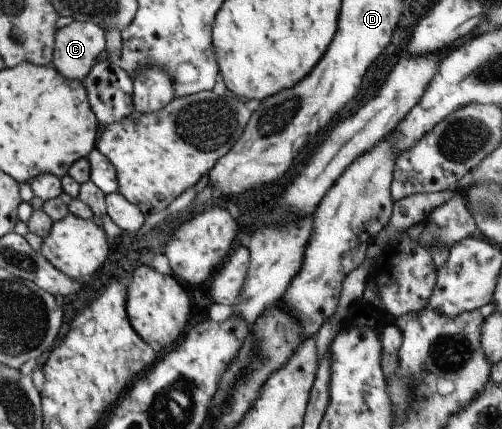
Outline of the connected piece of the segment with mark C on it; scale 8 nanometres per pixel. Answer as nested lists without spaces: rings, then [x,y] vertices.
[[[72,21],[57,29],[49,66],[68,81],[82,81],[105,46],[104,29],[91,21]]]

